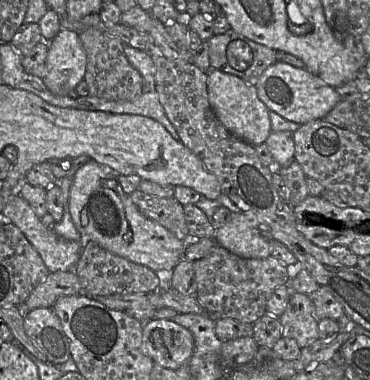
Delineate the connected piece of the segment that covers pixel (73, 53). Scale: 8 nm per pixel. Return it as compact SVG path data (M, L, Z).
M61 28L48 42L42 81L54 94L67 96L84 79L87 56L79 32Z

